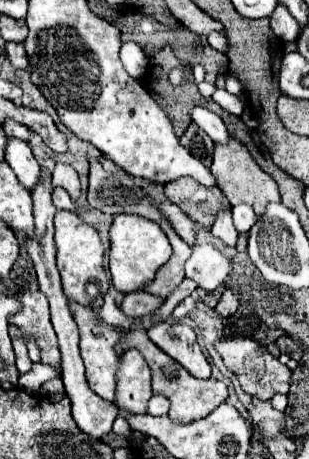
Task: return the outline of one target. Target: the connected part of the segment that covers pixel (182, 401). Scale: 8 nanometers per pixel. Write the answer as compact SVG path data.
M137 325L133 329L127 331L127 335L123 335L121 345L117 347L119 351L127 351L127 349L139 349L145 357L145 361L149 363L149 369L153 373L153 393L155 395L165 395L171 401L171 409L169 409L169 417L173 417L173 421L179 423L191 423L195 419L203 419L207 417L217 405L221 405L227 399L227 385L221 381L213 381L213 379L195 379L193 375L189 375L177 361L173 361L169 355L165 355L157 345L153 345L147 337L147 331L143 325Z

